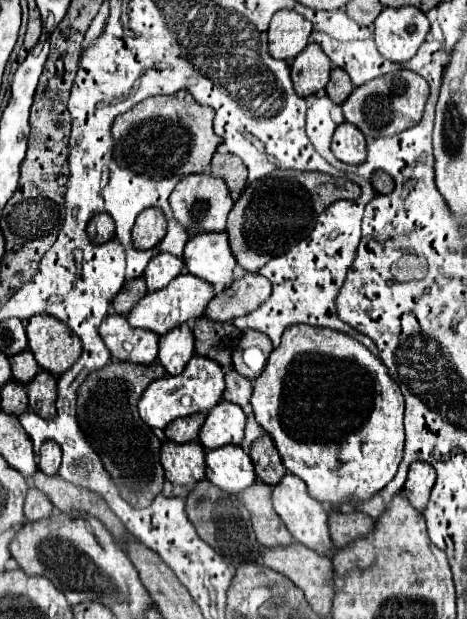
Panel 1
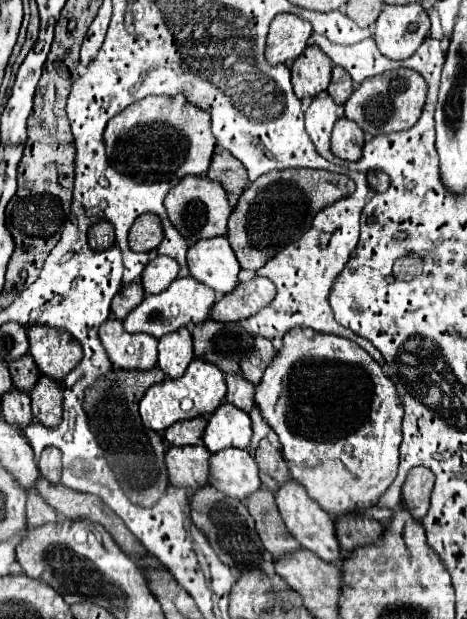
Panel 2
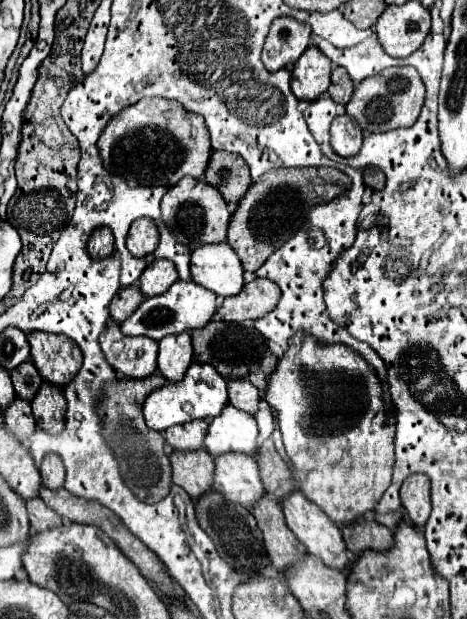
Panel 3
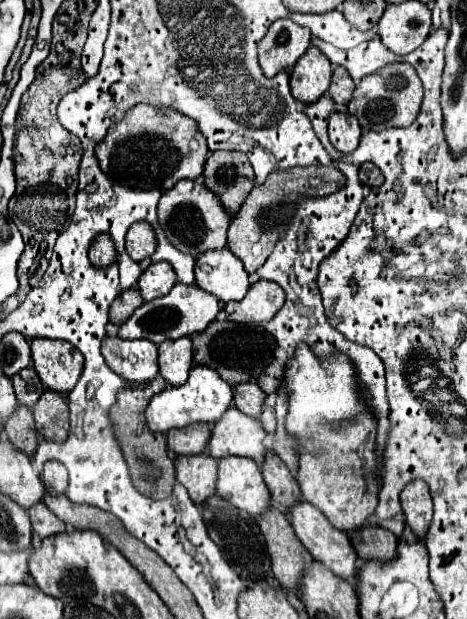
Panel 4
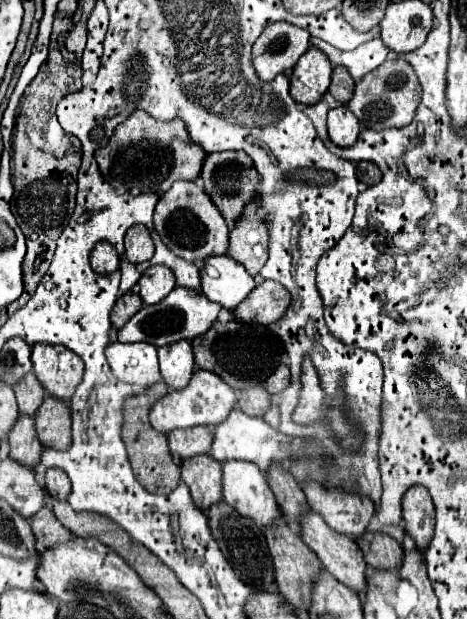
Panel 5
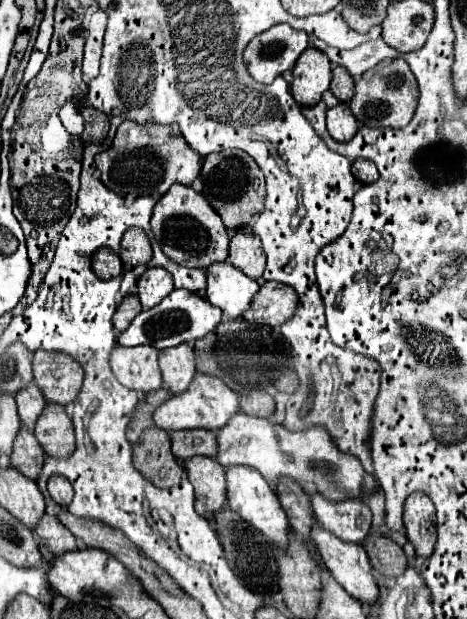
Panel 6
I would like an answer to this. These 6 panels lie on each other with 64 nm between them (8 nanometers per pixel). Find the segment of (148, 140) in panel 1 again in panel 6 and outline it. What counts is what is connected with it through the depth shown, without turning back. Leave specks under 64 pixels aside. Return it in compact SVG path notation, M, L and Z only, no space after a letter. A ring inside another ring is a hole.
M124 120L114 136L114 142L108 150L96 154L96 166L102 174L102 182L122 196L162 196L176 182L190 186L200 174L200 154L192 150L178 124L162 126L162 124L138 124L132 120Z

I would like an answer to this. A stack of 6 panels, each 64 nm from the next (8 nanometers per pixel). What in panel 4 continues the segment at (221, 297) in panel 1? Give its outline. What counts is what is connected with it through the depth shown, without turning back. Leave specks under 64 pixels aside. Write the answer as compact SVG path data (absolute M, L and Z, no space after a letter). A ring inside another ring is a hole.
M258 280L248 288L242 300L228 302L228 306L224 306L222 310L228 314L228 320L232 322L262 324L268 318L272 318L272 314L276 314L276 310L280 310L282 304L284 290L276 282Z

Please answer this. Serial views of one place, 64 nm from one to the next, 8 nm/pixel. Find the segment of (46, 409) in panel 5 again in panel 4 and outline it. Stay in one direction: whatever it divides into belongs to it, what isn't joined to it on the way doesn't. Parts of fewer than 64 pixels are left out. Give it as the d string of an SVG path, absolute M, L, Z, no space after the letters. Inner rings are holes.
M44 390L34 406L34 422L44 440L64 442L68 436L68 402L66 396Z

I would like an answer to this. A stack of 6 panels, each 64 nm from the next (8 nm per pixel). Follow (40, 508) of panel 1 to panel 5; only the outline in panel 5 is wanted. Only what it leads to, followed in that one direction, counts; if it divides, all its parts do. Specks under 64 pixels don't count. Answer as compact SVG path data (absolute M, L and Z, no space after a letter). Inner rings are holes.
M42 508L40 514L34 514L30 518L30 524L32 524L32 532L38 540L40 546L48 548L48 546L54 546L56 542L66 542L68 538L72 538L72 532L68 528L64 528L58 518L52 514L50 508Z

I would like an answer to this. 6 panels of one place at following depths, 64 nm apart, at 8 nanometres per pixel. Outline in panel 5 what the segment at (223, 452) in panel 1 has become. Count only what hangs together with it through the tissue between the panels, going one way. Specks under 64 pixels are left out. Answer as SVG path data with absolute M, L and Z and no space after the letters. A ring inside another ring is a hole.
M228 460L222 464L222 496L258 526L268 526L280 516L264 474L252 462Z

